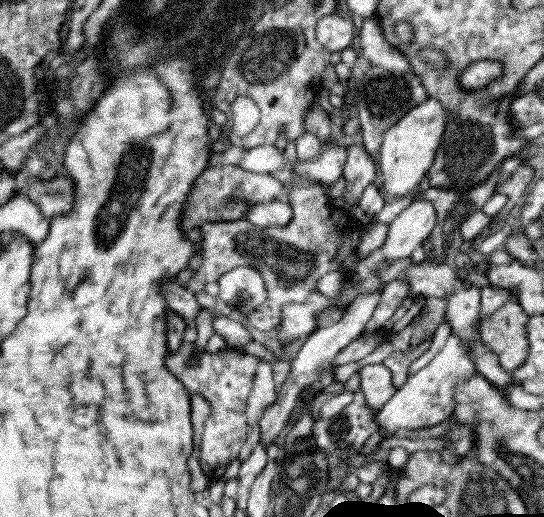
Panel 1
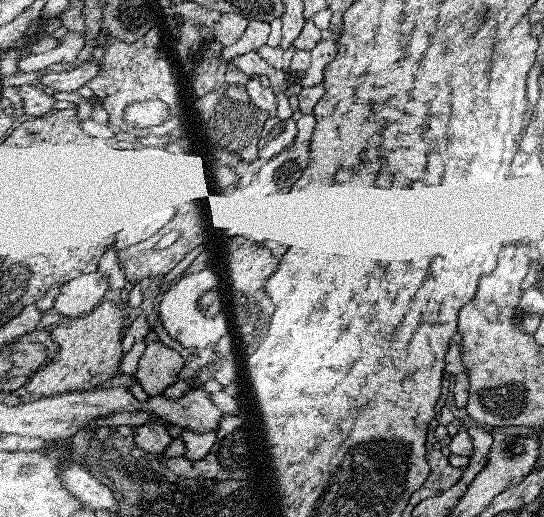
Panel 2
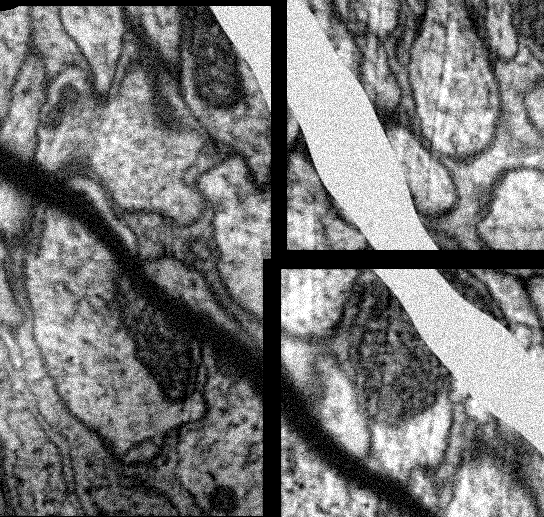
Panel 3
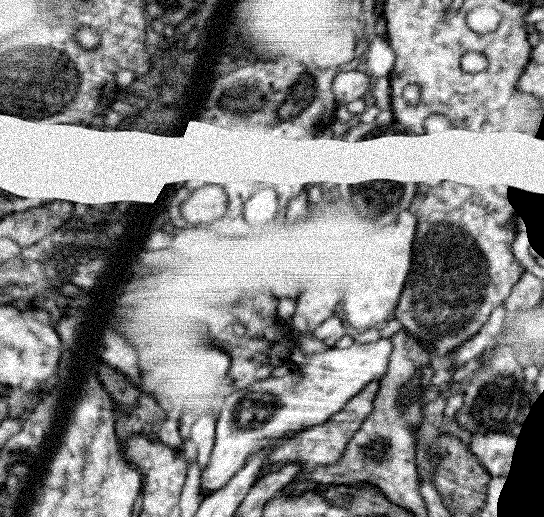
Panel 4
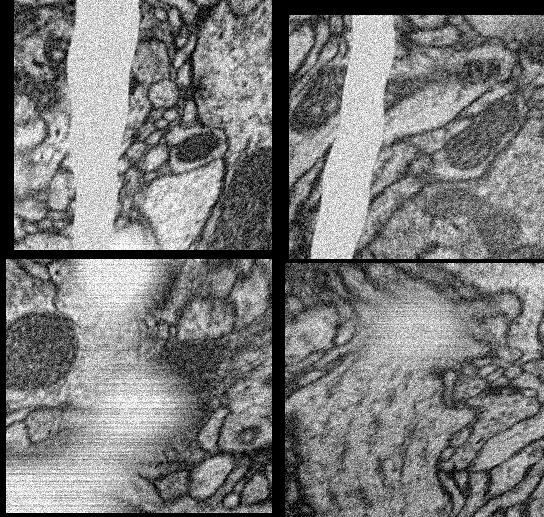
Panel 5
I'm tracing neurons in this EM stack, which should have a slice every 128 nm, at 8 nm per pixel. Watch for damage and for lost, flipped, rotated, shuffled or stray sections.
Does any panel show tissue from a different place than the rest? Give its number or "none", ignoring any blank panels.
3

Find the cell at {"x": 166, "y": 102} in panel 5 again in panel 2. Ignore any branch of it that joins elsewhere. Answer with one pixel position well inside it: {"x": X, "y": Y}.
{"x": 150, "y": 437}

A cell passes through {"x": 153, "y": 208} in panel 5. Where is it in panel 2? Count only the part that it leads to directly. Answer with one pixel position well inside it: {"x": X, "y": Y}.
{"x": 90, "y": 351}

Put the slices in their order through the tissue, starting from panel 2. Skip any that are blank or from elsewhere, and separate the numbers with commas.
2, 1, 4, 5

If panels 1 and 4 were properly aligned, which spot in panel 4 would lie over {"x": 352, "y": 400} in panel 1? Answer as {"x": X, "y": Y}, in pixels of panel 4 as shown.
{"x": 301, "y": 498}

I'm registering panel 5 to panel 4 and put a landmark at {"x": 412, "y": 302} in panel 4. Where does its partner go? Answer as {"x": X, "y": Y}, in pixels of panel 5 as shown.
{"x": 220, "y": 229}

